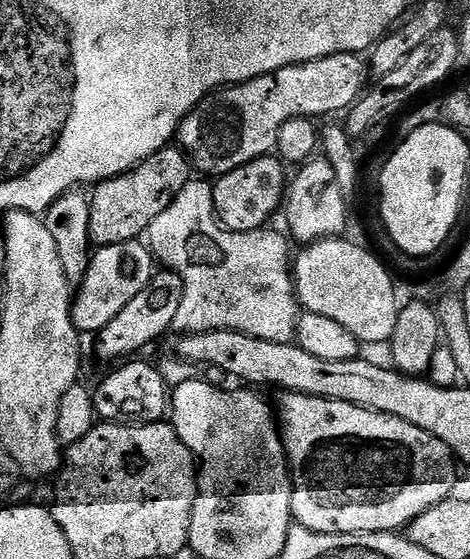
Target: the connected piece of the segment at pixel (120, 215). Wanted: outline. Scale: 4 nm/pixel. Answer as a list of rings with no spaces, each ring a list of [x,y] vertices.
[[[167,147],[152,155],[147,161],[141,161],[134,169],[127,173],[114,177],[111,181],[101,181],[92,193],[92,204],[90,207],[90,239],[95,246],[115,245],[116,243],[128,243],[139,240],[149,230],[151,223],[172,203],[184,187],[192,180],[192,166],[189,157],[178,147]]]

